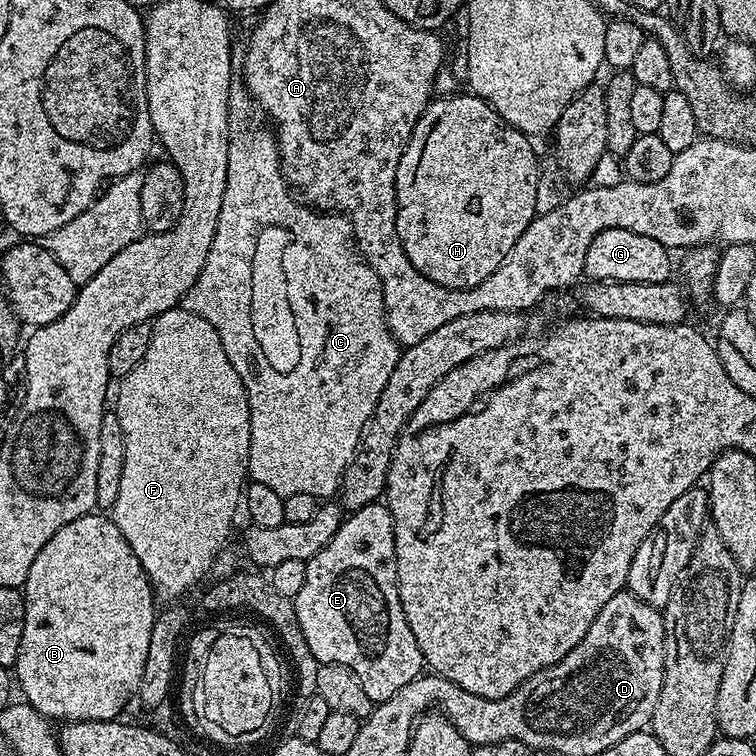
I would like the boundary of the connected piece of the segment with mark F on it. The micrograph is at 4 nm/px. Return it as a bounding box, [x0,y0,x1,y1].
[110,306,250,602]

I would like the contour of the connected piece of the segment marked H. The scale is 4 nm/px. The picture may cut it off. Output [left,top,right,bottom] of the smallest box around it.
[396,95,542,288]

